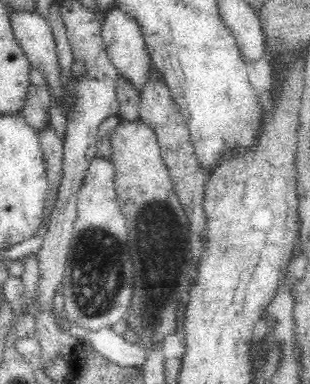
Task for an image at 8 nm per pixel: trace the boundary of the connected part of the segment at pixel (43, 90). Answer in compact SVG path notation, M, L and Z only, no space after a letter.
M31 84L21 114L37 135L50 125L49 105L51 105L51 98L47 86Z

